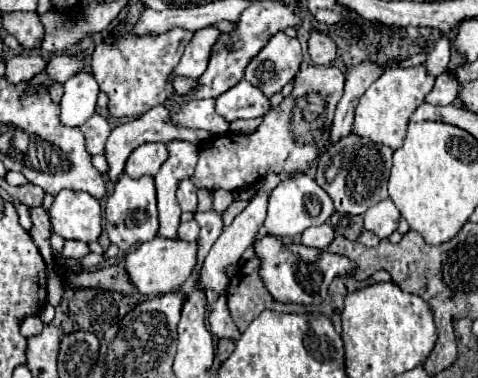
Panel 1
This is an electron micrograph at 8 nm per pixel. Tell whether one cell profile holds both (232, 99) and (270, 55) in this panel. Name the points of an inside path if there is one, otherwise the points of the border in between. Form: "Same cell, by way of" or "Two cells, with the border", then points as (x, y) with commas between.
Two cells, with the border (244, 78), (248, 83), (258, 87), (264, 95), (270, 98)

